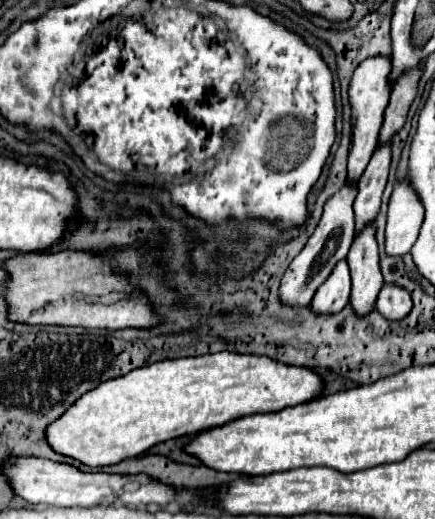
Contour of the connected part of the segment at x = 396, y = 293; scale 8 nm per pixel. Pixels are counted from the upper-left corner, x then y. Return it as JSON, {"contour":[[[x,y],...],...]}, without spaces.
{"contour":[[[385,283],[379,297],[377,297],[377,303],[375,307],[391,321],[399,321],[401,317],[405,317],[409,313],[409,309],[413,307],[411,303],[411,295],[407,289],[399,287],[399,285],[391,285],[391,283]]]}

